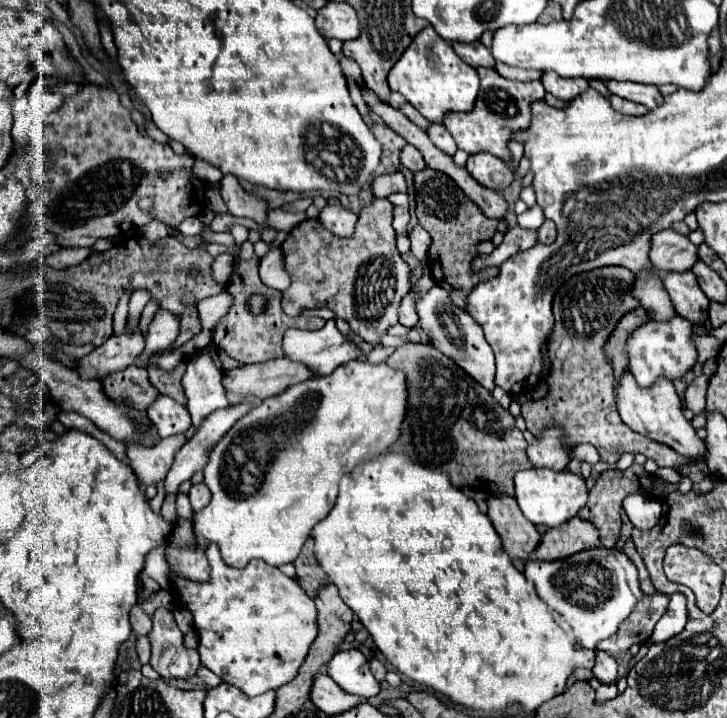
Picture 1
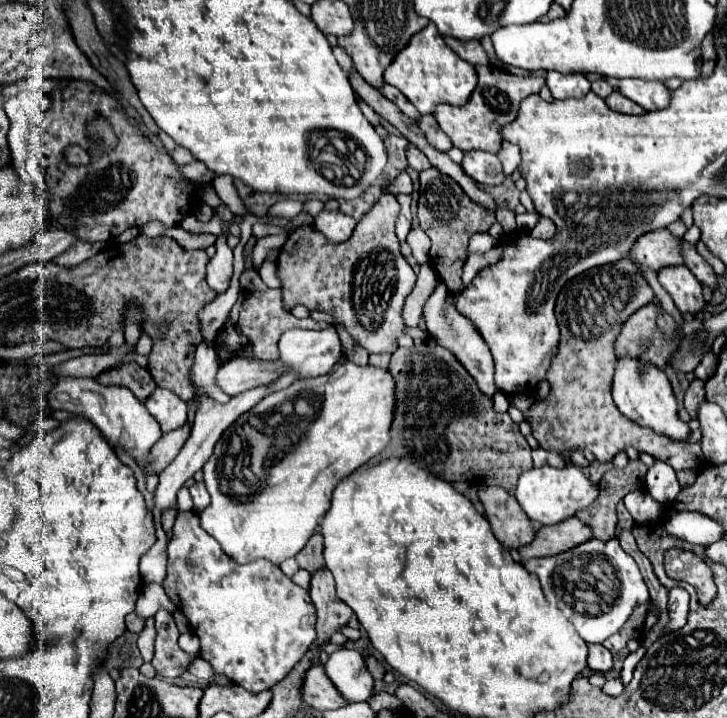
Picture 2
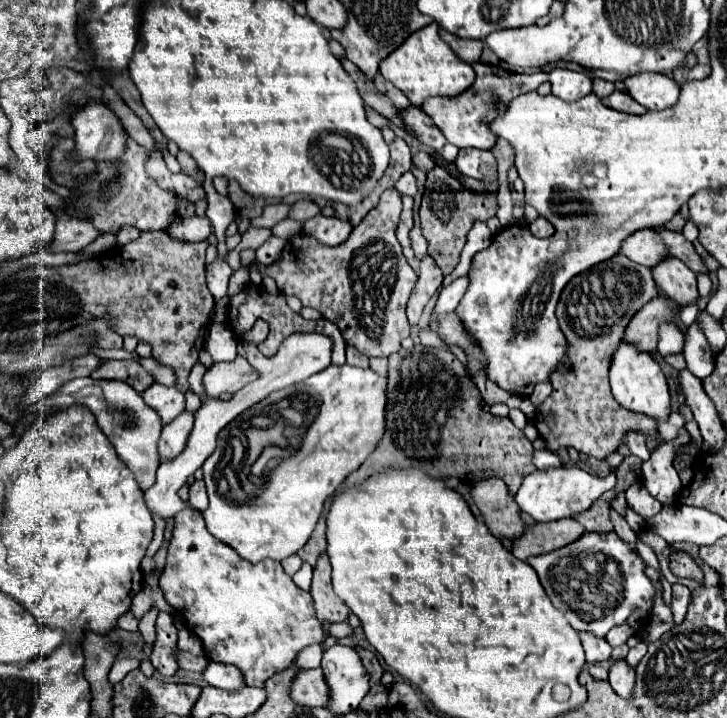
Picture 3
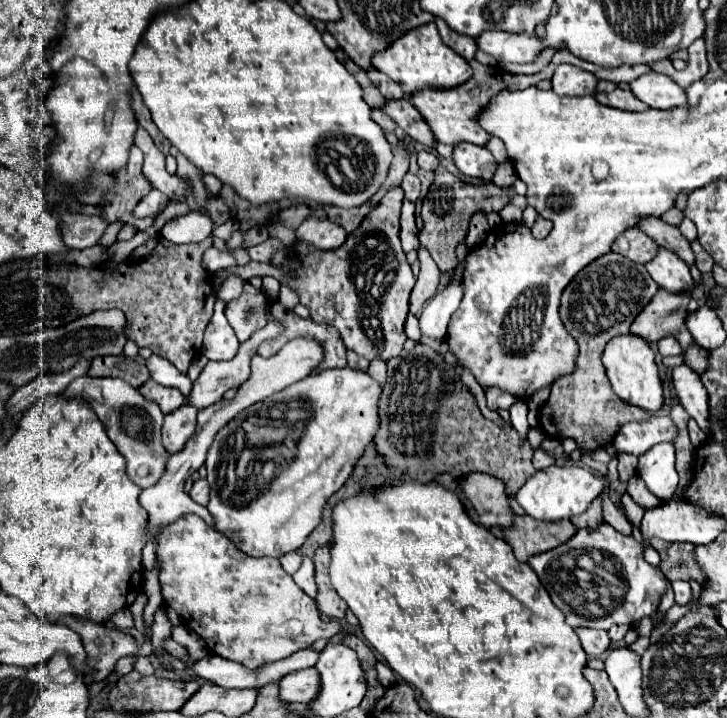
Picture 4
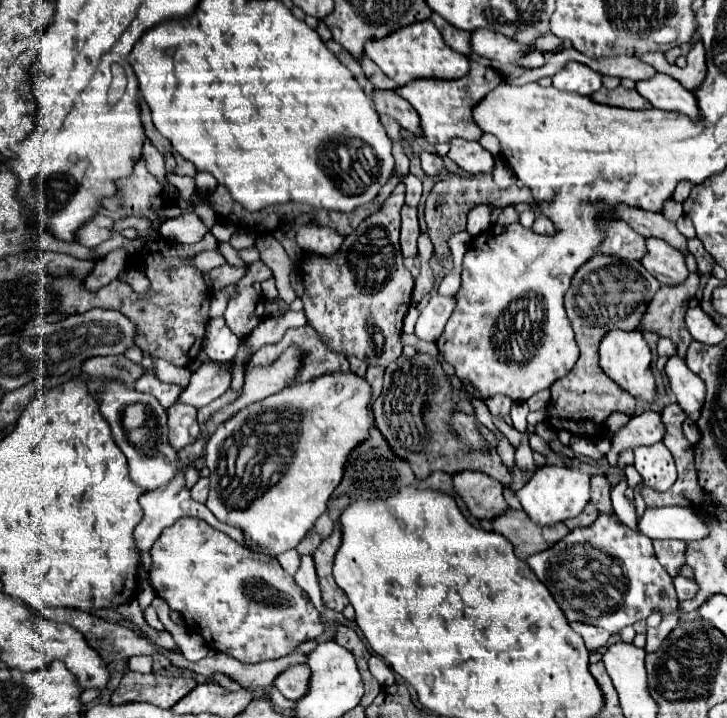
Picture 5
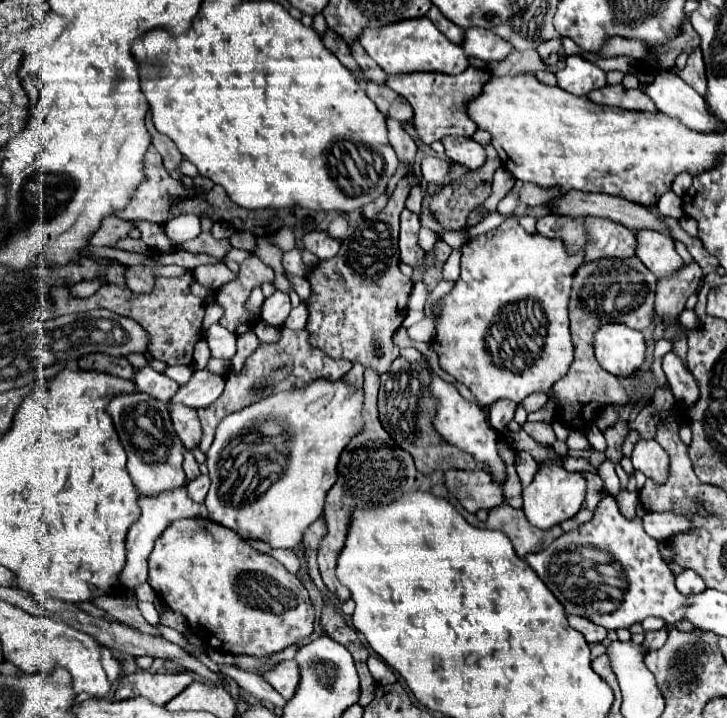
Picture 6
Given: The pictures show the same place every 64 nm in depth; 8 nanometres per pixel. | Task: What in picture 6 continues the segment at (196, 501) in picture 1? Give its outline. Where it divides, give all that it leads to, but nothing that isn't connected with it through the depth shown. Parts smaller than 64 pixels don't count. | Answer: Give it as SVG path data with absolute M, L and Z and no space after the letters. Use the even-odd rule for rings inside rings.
M202 474L186 484L186 492L188 492L188 496L190 496L194 502L198 502L198 504L204 502L208 488L210 488L210 478L208 478L208 476L202 476Z

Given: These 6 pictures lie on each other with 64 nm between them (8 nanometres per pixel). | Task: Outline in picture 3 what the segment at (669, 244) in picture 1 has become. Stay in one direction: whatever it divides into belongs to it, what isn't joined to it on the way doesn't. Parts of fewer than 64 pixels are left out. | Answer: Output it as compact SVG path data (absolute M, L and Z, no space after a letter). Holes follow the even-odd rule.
M638 230L638 232L630 234L622 242L620 254L624 254L632 262L648 266L648 268L656 266L662 258L668 256L664 242L660 240L660 236L654 230Z

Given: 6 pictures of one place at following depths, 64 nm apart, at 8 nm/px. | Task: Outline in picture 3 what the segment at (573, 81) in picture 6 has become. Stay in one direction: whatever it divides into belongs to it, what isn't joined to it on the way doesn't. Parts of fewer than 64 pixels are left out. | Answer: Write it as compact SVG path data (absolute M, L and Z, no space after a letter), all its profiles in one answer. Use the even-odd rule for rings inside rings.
M554 68L550 72L552 94L562 100L578 100L592 92L592 78L584 72L568 70L568 68Z

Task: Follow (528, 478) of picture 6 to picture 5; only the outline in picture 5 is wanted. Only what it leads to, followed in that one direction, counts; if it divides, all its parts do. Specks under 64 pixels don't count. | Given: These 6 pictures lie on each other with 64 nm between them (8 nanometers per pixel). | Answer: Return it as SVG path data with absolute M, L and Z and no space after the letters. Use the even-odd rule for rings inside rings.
M524 440L518 448L516 448L516 466L526 472L526 474L532 474L536 468L534 468L534 456L532 456L532 448L528 446L528 440Z

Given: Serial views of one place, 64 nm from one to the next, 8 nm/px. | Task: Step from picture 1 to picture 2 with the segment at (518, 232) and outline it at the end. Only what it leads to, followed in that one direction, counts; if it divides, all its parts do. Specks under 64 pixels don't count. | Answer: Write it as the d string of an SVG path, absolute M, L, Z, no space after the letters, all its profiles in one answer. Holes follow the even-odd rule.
M492 248L492 250L486 252L486 254L470 254L468 260L466 260L466 264L464 264L464 272L462 272L462 288L466 288L466 286L472 282L472 278L474 278L484 266L494 264L498 258L500 258L500 250L498 250L498 248Z

